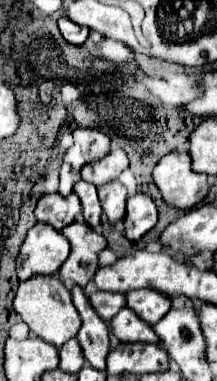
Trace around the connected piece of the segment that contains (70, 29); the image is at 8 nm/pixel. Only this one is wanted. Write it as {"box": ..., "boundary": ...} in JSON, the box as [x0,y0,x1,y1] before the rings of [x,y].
{"box":[58,18,88,46],"boundary":[[[60,18],[58,20],[58,26],[60,26],[60,32],[62,32],[62,38],[68,42],[68,44],[72,44],[72,46],[80,46],[80,44],[84,44],[84,40],[88,38],[88,28],[84,28],[84,26],[78,26],[78,24],[74,24],[74,22],[70,22],[68,18]]]}

